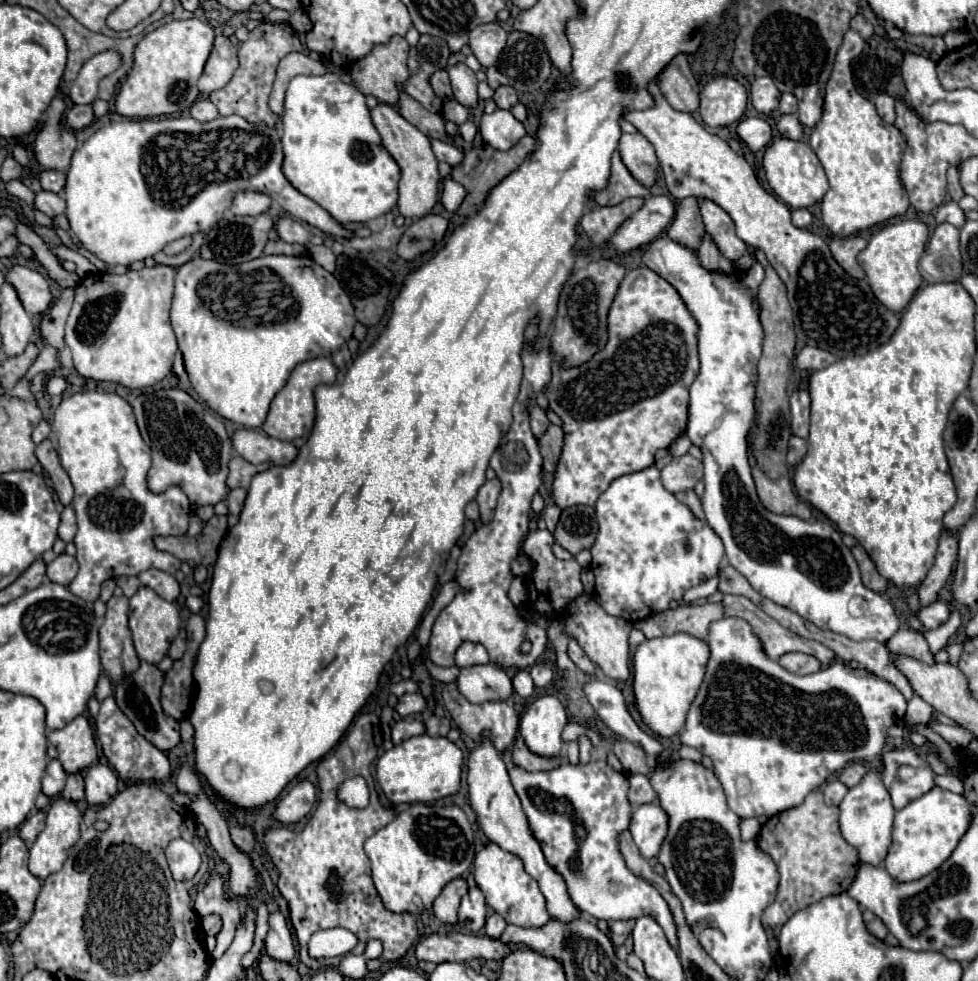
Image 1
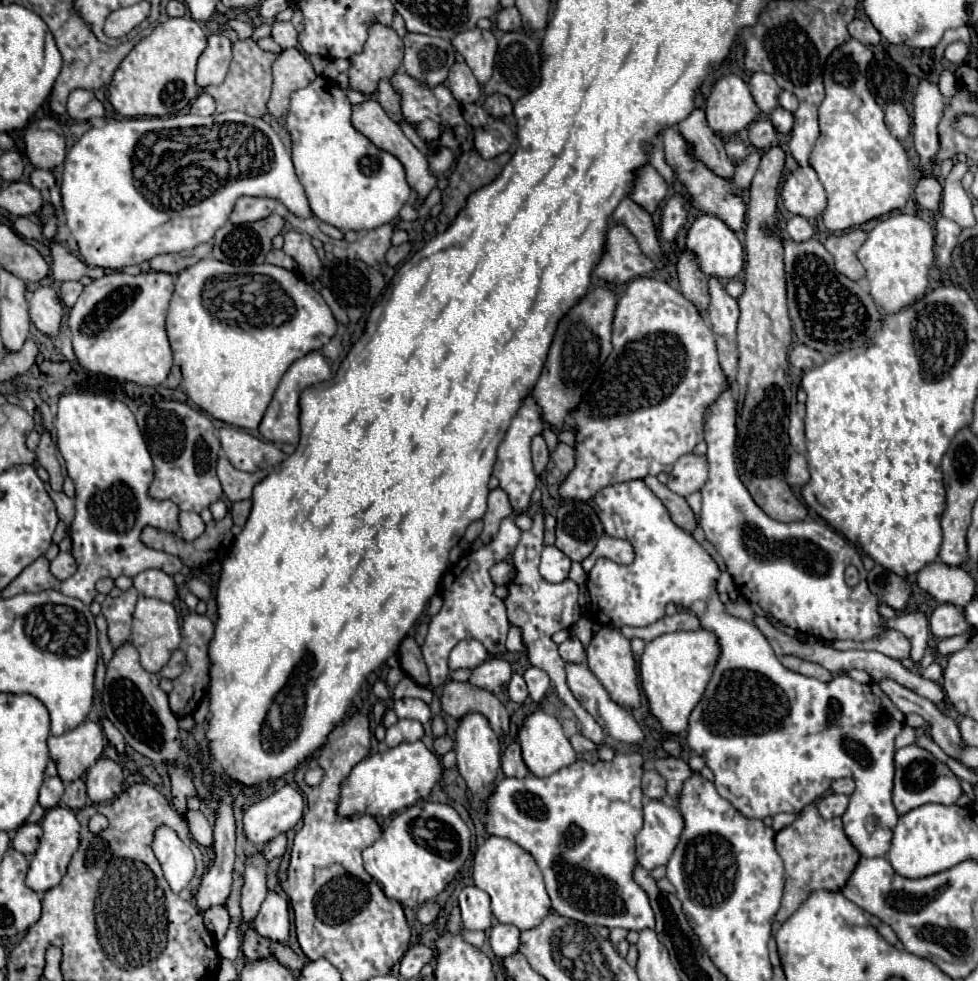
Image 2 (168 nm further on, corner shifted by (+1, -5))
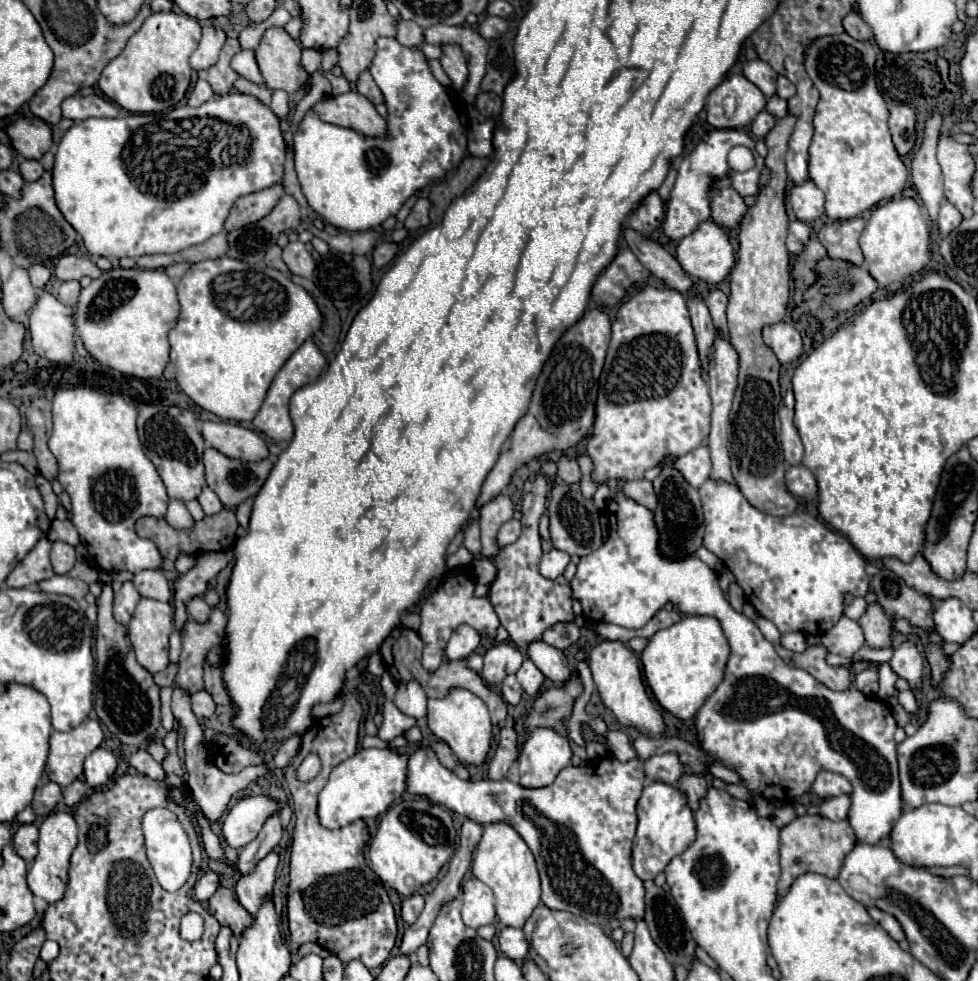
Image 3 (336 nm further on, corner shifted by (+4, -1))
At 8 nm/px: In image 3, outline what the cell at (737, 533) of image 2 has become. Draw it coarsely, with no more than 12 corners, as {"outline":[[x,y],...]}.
{"outline":[[708,478],[704,546],[782,634],[866,596],[864,556],[806,512]]}

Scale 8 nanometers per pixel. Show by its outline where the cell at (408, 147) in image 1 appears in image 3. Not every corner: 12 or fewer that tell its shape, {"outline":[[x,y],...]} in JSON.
{"outline":[[354,90],[314,104],[322,120],[370,138],[386,120]]}

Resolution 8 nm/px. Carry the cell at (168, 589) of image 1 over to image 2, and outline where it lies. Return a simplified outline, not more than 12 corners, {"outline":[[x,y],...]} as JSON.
{"outline":[[145,570],[133,586],[149,598],[173,602],[175,582],[161,570]]}

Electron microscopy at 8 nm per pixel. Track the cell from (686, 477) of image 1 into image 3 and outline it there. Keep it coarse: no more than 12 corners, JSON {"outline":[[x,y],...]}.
{"outline":[[698,446],[676,458],[674,466],[690,486],[710,476],[710,452]]}

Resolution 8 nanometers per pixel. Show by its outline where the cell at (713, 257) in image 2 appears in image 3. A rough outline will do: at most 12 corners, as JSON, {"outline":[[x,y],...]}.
{"outline":[[712,218],[680,240],[676,258],[712,284],[736,262],[728,232]]}

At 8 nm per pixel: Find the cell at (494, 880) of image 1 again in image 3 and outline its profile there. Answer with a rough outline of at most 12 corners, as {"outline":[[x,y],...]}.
{"outline":[[484,826],[472,872],[504,926],[540,904],[534,856],[518,832]]}

